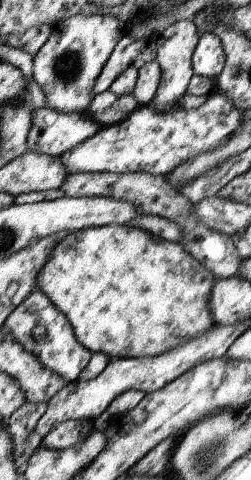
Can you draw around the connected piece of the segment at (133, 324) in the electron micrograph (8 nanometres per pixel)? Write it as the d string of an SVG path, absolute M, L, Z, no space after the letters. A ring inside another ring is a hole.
M112 224L65 233L64 240L58 242L42 272L38 272L37 288L63 312L78 342L91 353L134 358L160 356L212 330L217 324L210 314L214 281L212 272L186 252L181 242L152 236L142 228Z

